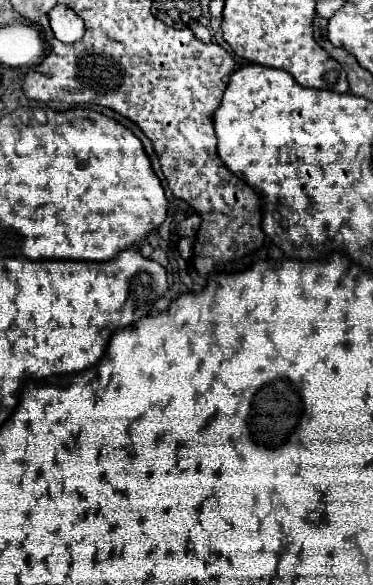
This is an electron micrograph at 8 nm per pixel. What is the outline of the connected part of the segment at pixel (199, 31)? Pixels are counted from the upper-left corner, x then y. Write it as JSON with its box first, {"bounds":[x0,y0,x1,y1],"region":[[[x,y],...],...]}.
{"bounds":[188,19,211,43],"region":[[[196,19],[191,20],[190,24],[188,24],[188,27],[193,31],[196,38],[202,41],[203,43],[211,42],[211,35],[209,30],[204,26],[202,26],[198,22],[198,20]]]}

